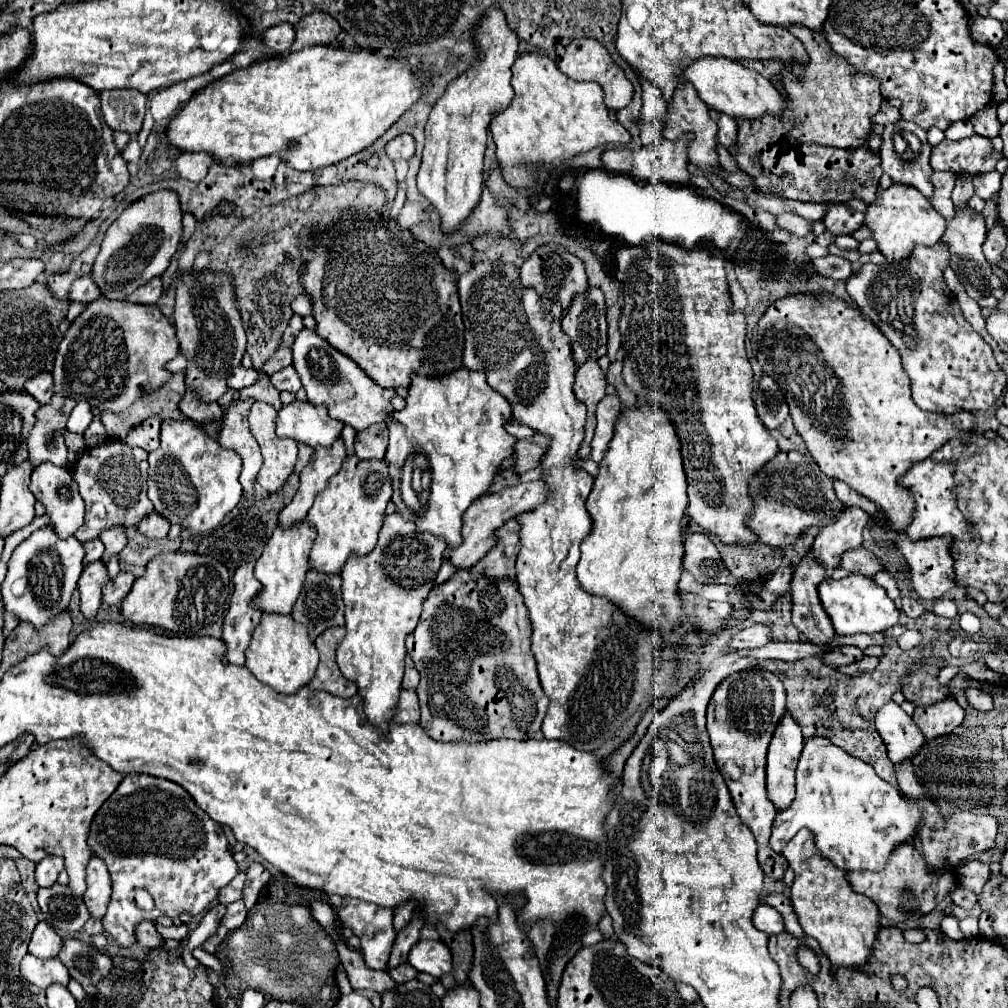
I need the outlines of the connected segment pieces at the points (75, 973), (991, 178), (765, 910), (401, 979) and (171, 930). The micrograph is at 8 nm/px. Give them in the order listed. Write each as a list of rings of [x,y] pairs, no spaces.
[[[64,940],[60,962],[68,968],[70,976],[82,984],[90,998],[96,994],[96,984],[112,972],[112,958],[82,940]]]
[[[992,170],[988,174],[982,174],[980,178],[974,180],[974,188],[976,188],[976,194],[982,198],[982,200],[990,200],[998,194],[1000,190],[1000,178],[1002,174],[998,170]]]
[[[760,904],[756,914],[754,914],[754,926],[770,936],[776,936],[784,932],[784,918],[780,916],[778,910],[774,910],[768,904]]]
[[[408,962],[406,964],[402,964],[402,966],[398,966],[398,968],[394,968],[394,970],[390,970],[388,972],[390,976],[392,976],[392,980],[396,980],[398,984],[404,984],[404,982],[408,982],[408,980],[414,980],[414,978],[418,978],[418,970],[416,968],[412,968]]]
[[[156,924],[156,928],[158,928],[158,932],[168,940],[168,938],[172,938],[172,940],[182,940],[186,934],[188,934],[188,926],[186,924],[182,924],[182,926],[168,926],[168,928],[162,928],[162,926],[158,926]]]

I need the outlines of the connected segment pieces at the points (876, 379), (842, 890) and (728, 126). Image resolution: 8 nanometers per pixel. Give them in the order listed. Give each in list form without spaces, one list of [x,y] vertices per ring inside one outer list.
[[[800,294],[776,300],[772,306],[768,306],[766,314],[758,322],[758,338],[756,360],[760,362],[762,370],[776,378],[778,386],[784,390],[794,426],[804,438],[806,448],[818,462],[820,470],[828,478],[844,480],[852,490],[882,508],[888,526],[892,526],[892,530],[898,534],[896,546],[910,566],[914,590],[924,600],[942,598],[952,590],[952,586],[956,586],[952,536],[934,536],[912,542],[908,534],[902,532],[912,524],[916,502],[912,492],[900,484],[900,478],[916,462],[922,462],[934,454],[944,442],[952,438],[968,440],[976,430],[974,414],[968,410],[958,410],[954,414],[928,414],[920,410],[910,396],[910,382],[904,374],[898,350],[868,318],[832,294]]]
[[[800,830],[784,846],[782,856],[788,860],[790,868],[794,870],[790,900],[806,936],[818,940],[822,952],[832,964],[832,970],[838,970],[840,966],[848,968],[866,966],[876,942],[876,934],[882,930],[878,922],[880,912],[876,904],[864,894],[852,890],[844,870],[836,870],[832,862],[816,854],[816,848],[812,846],[812,834],[808,834],[808,830]]]
[[[710,112],[712,118],[716,120],[718,124],[718,142],[726,148],[734,146],[734,140],[736,140],[736,132],[738,132],[738,126],[736,126],[736,120],[732,120],[730,116],[722,114],[722,112]]]

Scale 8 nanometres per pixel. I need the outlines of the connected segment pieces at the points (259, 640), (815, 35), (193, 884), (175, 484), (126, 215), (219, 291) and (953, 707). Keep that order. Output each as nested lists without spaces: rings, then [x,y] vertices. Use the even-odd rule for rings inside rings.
[[[262,614],[256,628],[256,636],[246,650],[246,668],[264,684],[282,694],[296,694],[300,688],[308,686],[318,668],[318,652],[314,642],[308,638],[304,626],[292,620],[292,616],[282,614]]]
[[[790,26],[788,30],[804,44],[810,56],[808,64],[792,64],[790,74],[784,74],[786,98],[788,106],[792,106],[792,114],[784,114],[784,122],[792,126],[790,138],[802,144],[822,144],[846,150],[868,144],[872,134],[870,116],[880,112],[884,100],[880,94],[880,82],[874,82],[872,76],[858,74],[844,58],[832,52],[822,32],[804,26]]]
[[[128,774],[114,794],[102,804],[90,824],[88,846],[94,856],[102,858],[108,866],[112,878],[112,898],[108,912],[102,918],[106,936],[114,938],[120,948],[132,948],[136,944],[136,926],[144,920],[154,922],[158,916],[178,918],[180,914],[200,916],[206,914],[210,904],[218,898],[220,888],[224,888],[238,872],[238,864],[232,858],[226,834],[218,822],[214,822],[194,798],[176,782],[166,778],[156,778],[150,774]],[[144,888],[154,898],[154,910],[146,912],[136,906],[134,890]]]
[[[164,422],[160,428],[160,446],[150,452],[148,462],[148,498],[156,512],[170,524],[180,524],[190,534],[218,528],[226,514],[240,502],[240,456],[232,450],[220,448],[214,438],[208,438],[204,430],[196,430],[192,422]]]
[[[158,190],[128,204],[128,208],[108,226],[92,268],[92,278],[96,278],[96,284],[106,298],[122,300],[138,286],[144,286],[154,276],[166,272],[182,236],[182,216],[180,198],[174,190]]]
[[[188,272],[178,280],[174,326],[180,340],[180,352],[190,362],[186,366],[186,386],[194,390],[202,402],[218,402],[228,390],[228,378],[246,350],[246,332],[238,314],[238,304],[230,278],[224,274]]]
[[[944,698],[930,706],[916,706],[912,720],[926,738],[950,734],[964,720],[964,710],[954,698]]]

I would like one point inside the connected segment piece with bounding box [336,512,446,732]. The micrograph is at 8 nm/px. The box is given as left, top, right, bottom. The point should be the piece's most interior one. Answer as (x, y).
(383, 592)

